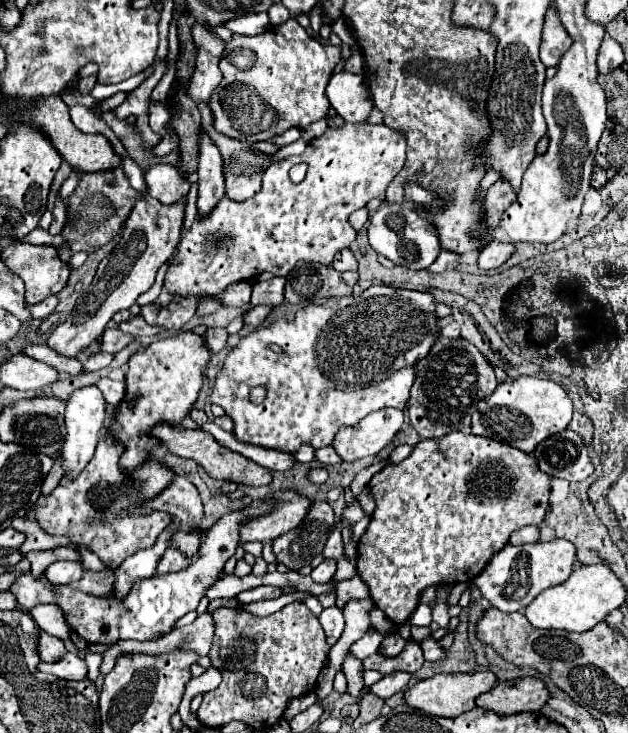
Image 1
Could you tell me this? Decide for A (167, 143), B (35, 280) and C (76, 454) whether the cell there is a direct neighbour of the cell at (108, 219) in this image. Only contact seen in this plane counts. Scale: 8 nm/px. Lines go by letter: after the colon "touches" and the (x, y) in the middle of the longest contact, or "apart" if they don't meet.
A: apart
B: touches (60, 257)
C: apart

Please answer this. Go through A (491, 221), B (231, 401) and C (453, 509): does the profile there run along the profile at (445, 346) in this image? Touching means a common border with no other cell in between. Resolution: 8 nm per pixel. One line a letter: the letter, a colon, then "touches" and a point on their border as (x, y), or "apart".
A: apart
B: touches (412, 385)
C: touches (446, 434)

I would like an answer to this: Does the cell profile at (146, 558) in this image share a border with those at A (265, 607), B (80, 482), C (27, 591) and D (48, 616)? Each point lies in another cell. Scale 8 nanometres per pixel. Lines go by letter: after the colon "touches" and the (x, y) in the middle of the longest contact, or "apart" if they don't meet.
A: apart
B: touches (145, 548)
C: touches (132, 587)
D: apart

